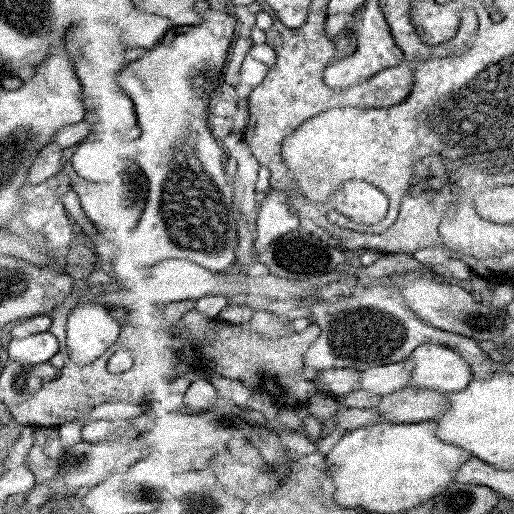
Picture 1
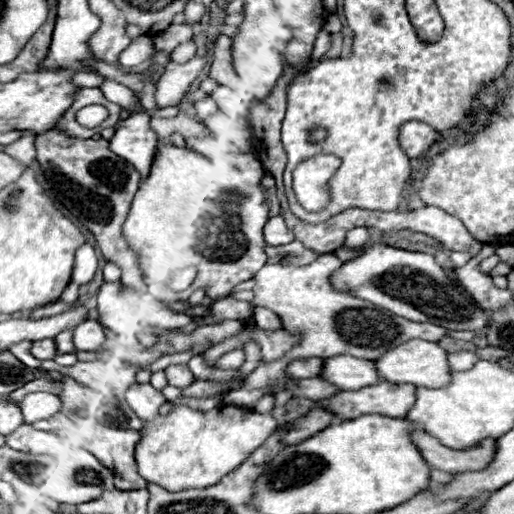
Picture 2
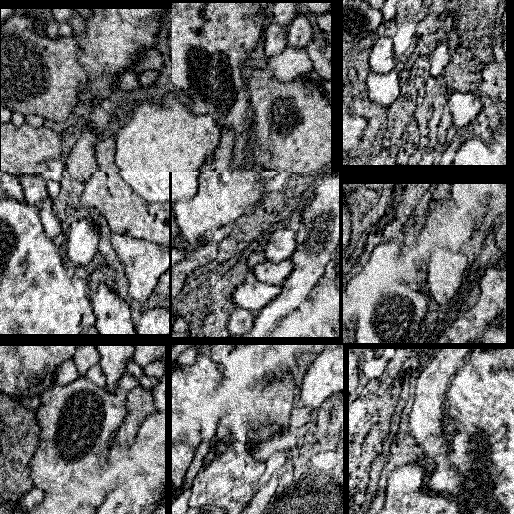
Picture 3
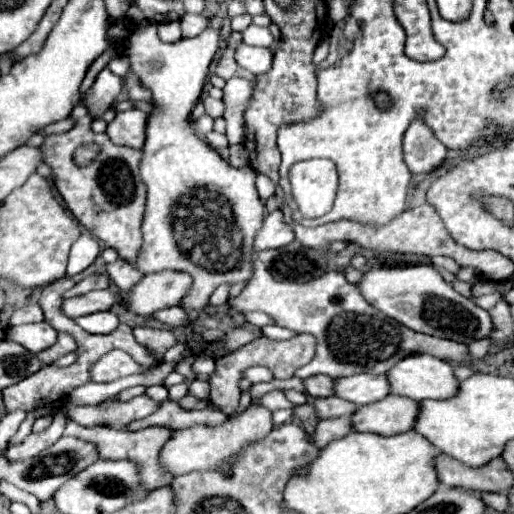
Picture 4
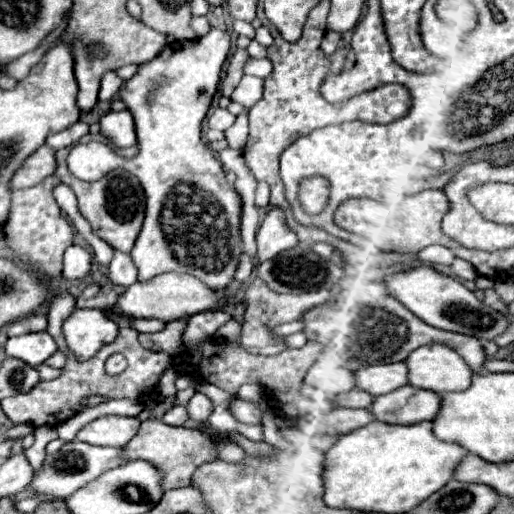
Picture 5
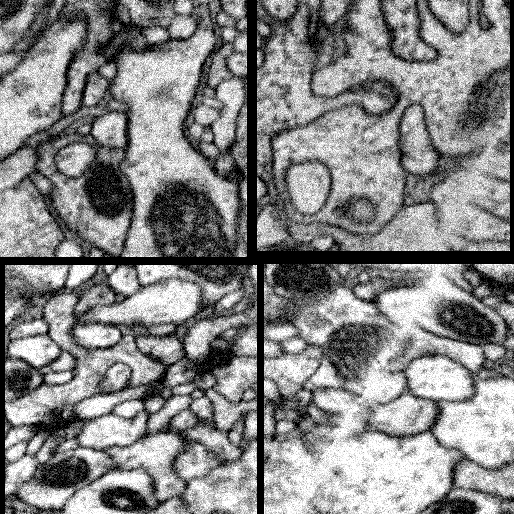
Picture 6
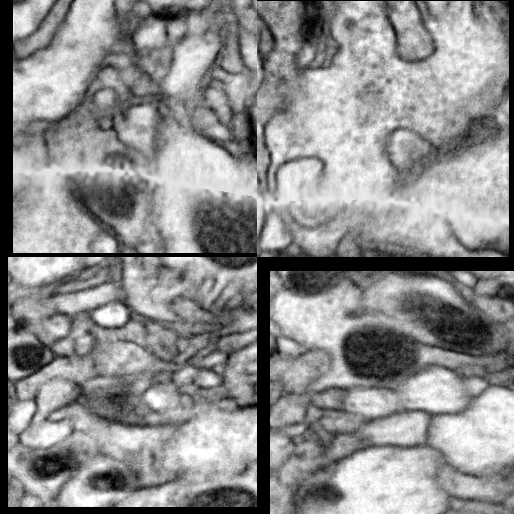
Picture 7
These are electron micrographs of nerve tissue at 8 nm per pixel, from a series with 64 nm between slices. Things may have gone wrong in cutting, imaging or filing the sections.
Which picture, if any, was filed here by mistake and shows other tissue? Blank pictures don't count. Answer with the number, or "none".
3

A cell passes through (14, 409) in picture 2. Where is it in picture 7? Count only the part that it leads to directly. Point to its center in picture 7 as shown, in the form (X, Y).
(20, 420)

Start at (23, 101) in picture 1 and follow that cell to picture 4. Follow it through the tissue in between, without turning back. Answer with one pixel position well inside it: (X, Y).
(1, 116)

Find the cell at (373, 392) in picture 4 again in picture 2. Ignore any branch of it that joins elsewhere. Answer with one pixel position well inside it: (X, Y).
(346, 370)

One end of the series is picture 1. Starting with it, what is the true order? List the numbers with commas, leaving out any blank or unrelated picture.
1, 5, 6, 4, 7, 2

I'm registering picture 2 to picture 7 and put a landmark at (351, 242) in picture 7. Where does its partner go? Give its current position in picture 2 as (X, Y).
(359, 238)

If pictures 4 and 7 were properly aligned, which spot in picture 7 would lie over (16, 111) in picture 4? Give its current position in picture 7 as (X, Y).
(23, 106)

